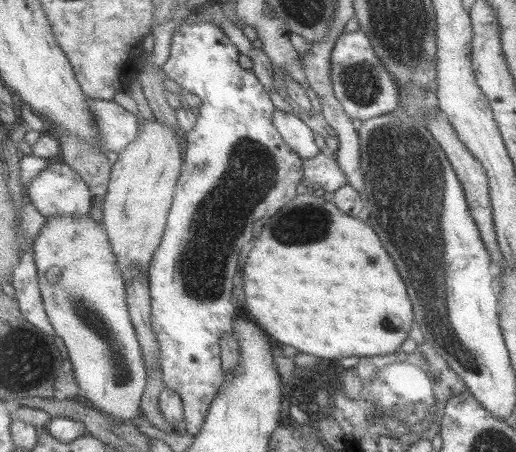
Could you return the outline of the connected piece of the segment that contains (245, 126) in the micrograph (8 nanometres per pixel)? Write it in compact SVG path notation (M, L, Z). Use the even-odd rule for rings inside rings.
M213 21L209 22L197 22L197 23L191 23L182 25L182 28L179 29L178 33L176 33L175 38L173 38L173 46L171 47L171 54L170 59L168 63L164 67L164 72L166 73L166 76L169 80L172 80L173 82L177 83L181 89L184 91L189 91L191 93L196 93L197 95L202 97L202 110L200 113L200 116L198 117L198 125L195 126L195 129L192 131L189 131L185 134L186 141L188 142L188 146L186 147L186 158L184 160L184 166L183 171L181 172L181 176L177 185L177 191L176 196L174 197L174 204L172 205L170 215L168 216L168 224L166 227L166 232L162 241L162 244L160 245L160 248L157 252L155 252L154 257L154 263L151 264L150 272L148 275L150 276L150 288L151 288L151 295L153 296L152 301L152 322L153 322L153 329L155 329L157 336L157 339L160 341L161 349L160 352L160 363L162 366L162 370L164 373L164 382L168 386L169 389L172 389L173 391L176 391L181 395L184 401L184 410L186 419L184 421L183 425L183 431L188 432L189 434L192 434L193 436L196 436L198 433L201 433L202 427L206 424L207 416L209 415L210 409L212 404L215 401L215 398L219 395L219 392L222 391L222 385L226 383L226 376L227 374L224 372L224 367L222 366L222 337L226 335L226 333L231 333L235 335L235 319L237 318L237 315L240 313L241 307L235 302L231 302L231 297L233 297L233 285L235 285L236 275L237 275L237 263L239 263L239 253L241 253L241 249L245 248L245 245L249 245L249 241L251 239L255 239L255 231L253 231L253 227L255 227L256 223L262 223L265 220L268 220L272 218L274 215L277 215L281 209L283 209L286 205L289 205L291 202L294 201L294 199L298 196L299 192L302 190L303 184L306 182L304 177L304 159L284 140L284 137L282 136L282 133L278 130L278 127L274 125L274 116L275 116L275 105L273 105L273 101L271 101L271 95L269 95L269 92L265 90L265 87L263 86L263 83L259 80L259 77L257 77L257 74L255 74L252 70L246 69L245 67L242 67L240 62L240 57L243 55L242 53L239 53L238 46L235 45L233 41L229 37L227 37L228 33L220 27L220 25L217 25Z

